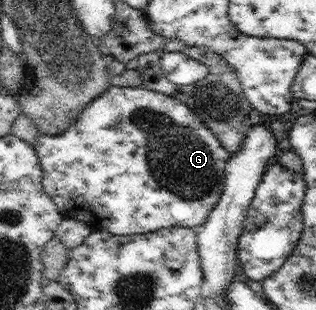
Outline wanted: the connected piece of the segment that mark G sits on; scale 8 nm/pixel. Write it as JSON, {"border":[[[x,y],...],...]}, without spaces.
{"border":[[[111,86],[103,93],[100,93],[94,102],[90,102],[66,131],[55,136],[40,133],[35,150],[42,166],[41,184],[57,205],[62,216],[66,219],[77,219],[85,222],[93,231],[107,231],[114,235],[123,236],[145,234],[172,226],[192,227],[205,224],[210,212],[220,201],[223,192],[223,181],[225,181],[224,170],[232,154],[225,150],[216,134],[208,126],[205,126],[195,114],[193,114],[193,122],[189,124],[189,128],[187,128],[187,124],[181,124],[181,114],[185,114],[185,112],[181,110],[181,100],[179,98],[171,98],[167,94],[147,87]]]}

